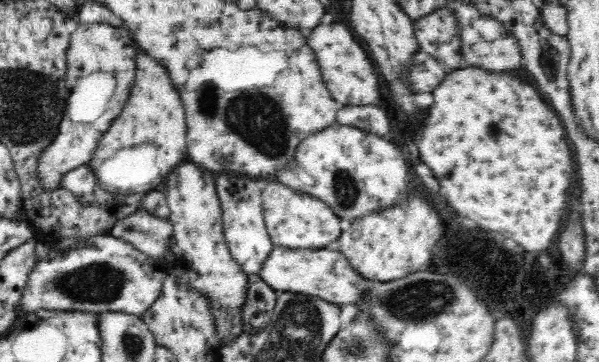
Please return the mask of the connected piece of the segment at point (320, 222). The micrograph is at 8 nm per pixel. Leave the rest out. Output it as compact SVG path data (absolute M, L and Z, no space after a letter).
M279 182L268 183L262 190L261 199L267 233L271 238L271 242L274 243L275 246L288 249L326 248L330 242L338 240L338 238L340 238L340 234L346 232L346 228L342 230L342 226L346 226L346 222L344 222L344 224L340 224L340 218L334 214L334 210L332 210L328 204L324 204L324 202L318 200L312 195L306 196L306 193L298 194L295 190L284 186Z

